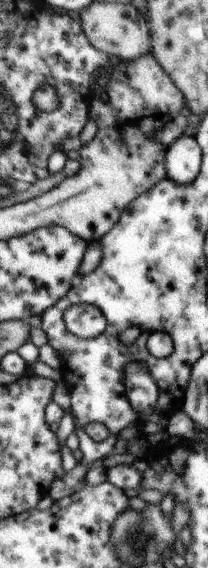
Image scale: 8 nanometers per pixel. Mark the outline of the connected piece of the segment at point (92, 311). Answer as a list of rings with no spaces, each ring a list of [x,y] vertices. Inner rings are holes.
[[[94,304],[74,305],[67,310],[67,326],[70,333],[82,338],[94,338],[108,330],[108,316]]]

